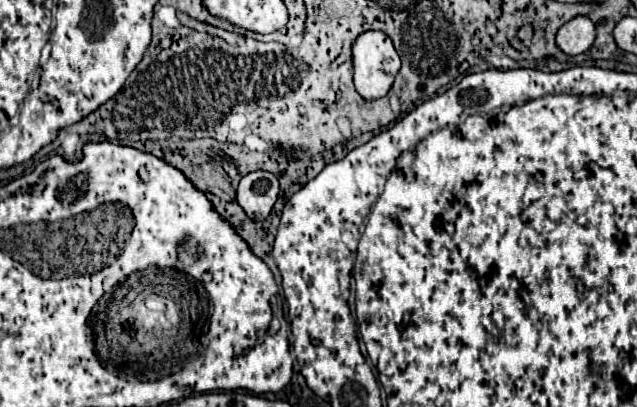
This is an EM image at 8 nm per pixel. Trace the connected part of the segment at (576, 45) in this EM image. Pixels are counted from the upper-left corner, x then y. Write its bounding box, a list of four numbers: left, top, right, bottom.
[557,17,595,55]

